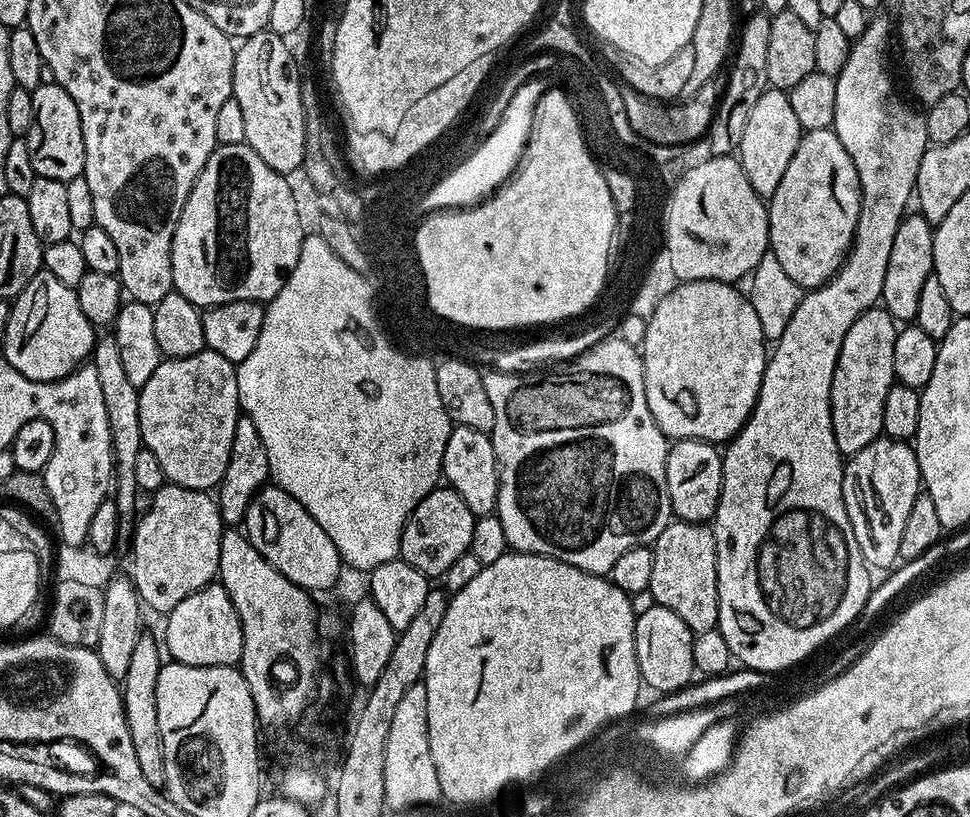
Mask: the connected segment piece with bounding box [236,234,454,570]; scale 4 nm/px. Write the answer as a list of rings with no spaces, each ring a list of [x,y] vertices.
[[[319,234],[305,236],[298,262],[294,270],[284,280],[282,290],[273,300],[267,301],[262,322],[262,334],[258,334],[258,342],[254,350],[250,350],[250,358],[246,358],[241,364],[236,365],[236,377],[238,378],[238,398],[240,410],[243,415],[254,422],[262,442],[266,446],[266,462],[268,463],[268,475],[275,487],[286,490],[326,530],[330,542],[338,550],[341,561],[352,568],[365,568],[371,570],[382,566],[382,562],[390,562],[397,559],[400,554],[400,539],[402,530],[418,502],[426,498],[441,483],[444,470],[444,451],[446,442],[450,438],[454,427],[452,420],[446,414],[446,406],[442,406],[442,398],[438,395],[438,382],[436,381],[436,365],[425,360],[404,360],[404,356],[396,356],[384,340],[380,340],[380,332],[376,332],[376,324],[372,324],[372,312],[368,312],[368,284],[369,277],[362,272],[356,272],[326,242]]]

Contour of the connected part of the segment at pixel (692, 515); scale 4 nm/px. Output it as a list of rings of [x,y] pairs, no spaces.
[[[677,440],[669,447],[666,458],[666,490],[670,494],[670,506],[675,519],[685,520],[691,524],[703,524],[715,517],[716,507],[720,501],[723,465],[721,449],[715,444],[709,444],[707,440]]]

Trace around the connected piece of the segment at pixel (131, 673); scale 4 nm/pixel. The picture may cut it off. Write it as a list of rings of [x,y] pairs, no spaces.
[[[142,634],[134,646],[134,654],[130,657],[130,667],[122,681],[122,695],[124,698],[124,713],[126,726],[130,730],[130,743],[134,746],[134,754],[138,757],[138,766],[146,777],[146,782],[157,790],[164,788],[166,782],[166,758],[162,754],[162,734],[158,730],[158,674],[162,667],[162,648],[156,640],[148,634]]]

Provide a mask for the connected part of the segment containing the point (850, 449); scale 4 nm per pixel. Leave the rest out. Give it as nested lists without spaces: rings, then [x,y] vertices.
[[[883,306],[866,310],[850,326],[834,366],[834,382],[830,386],[830,410],[834,426],[834,442],[838,442],[841,457],[851,458],[870,442],[881,439],[882,406],[886,406],[886,394],[890,394],[896,380],[894,374],[894,338],[897,321]]]

